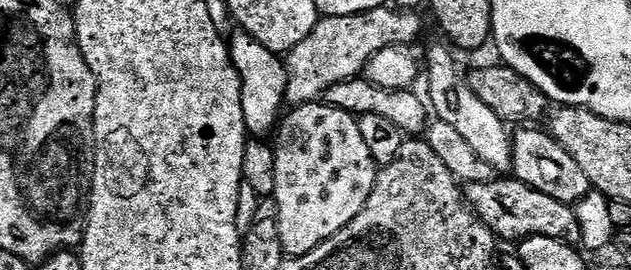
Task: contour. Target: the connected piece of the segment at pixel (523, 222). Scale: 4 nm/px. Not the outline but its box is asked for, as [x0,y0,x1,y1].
[463,176,581,246]

